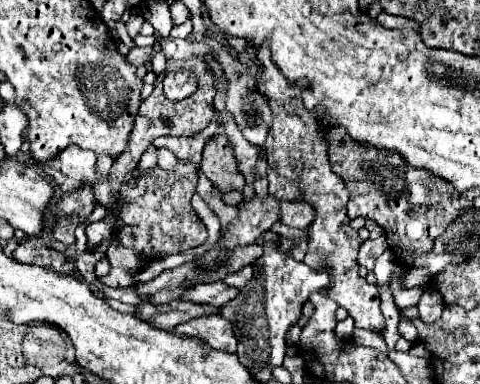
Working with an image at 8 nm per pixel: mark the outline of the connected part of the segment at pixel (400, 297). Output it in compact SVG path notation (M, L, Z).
M400 276L400 278L392 278L392 282L390 282L390 290L392 290L392 294L394 294L396 306L398 306L398 308L416 306L424 290L422 290L422 288L404 288L402 282L404 282L402 276Z

